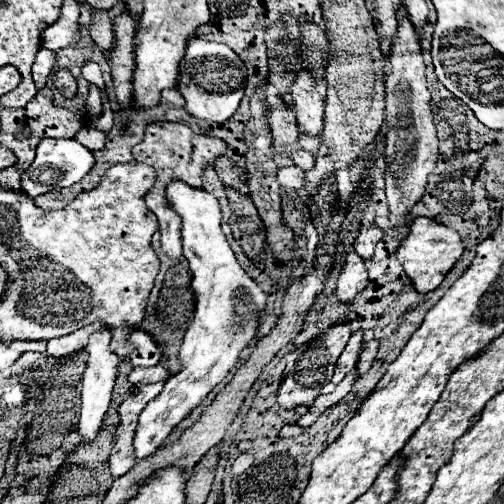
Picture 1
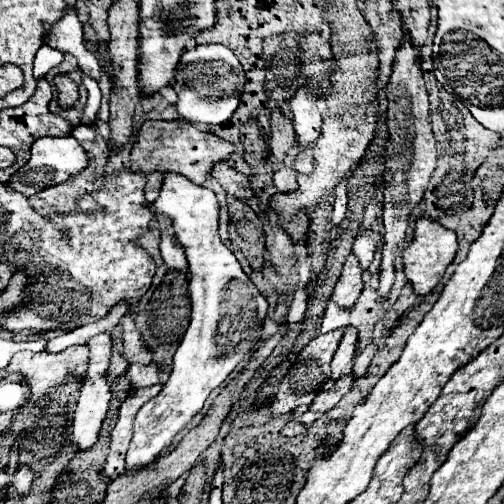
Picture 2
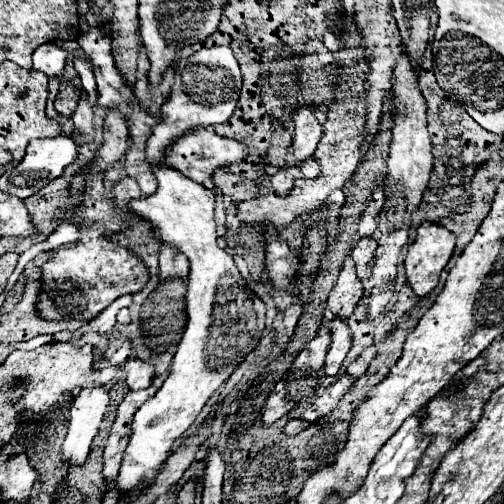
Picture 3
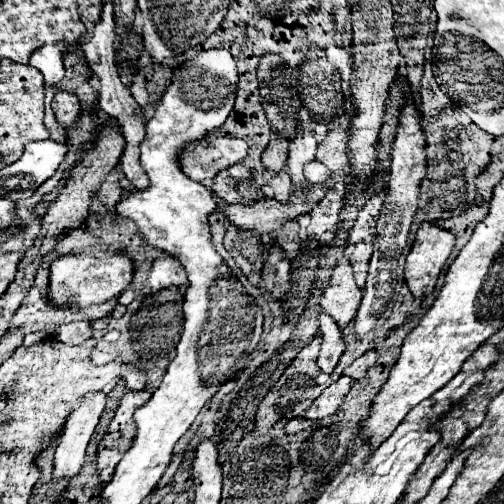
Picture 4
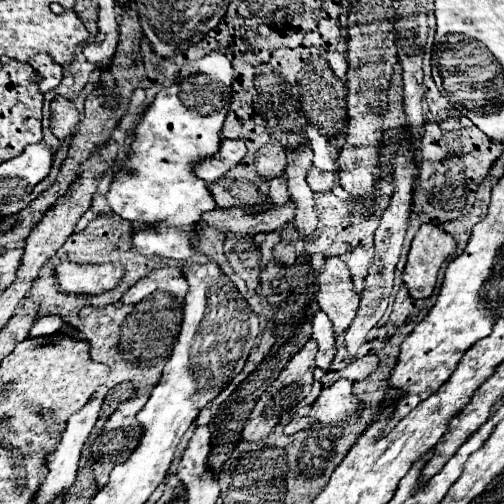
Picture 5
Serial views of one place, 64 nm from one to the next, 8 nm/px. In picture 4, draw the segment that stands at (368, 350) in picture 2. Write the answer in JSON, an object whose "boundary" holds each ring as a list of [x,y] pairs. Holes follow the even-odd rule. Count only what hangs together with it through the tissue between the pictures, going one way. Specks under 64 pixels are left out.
{"boundary":[[[372,350],[372,352],[366,352],[364,356],[360,356],[356,362],[352,362],[346,370],[344,370],[344,376],[350,376],[350,378],[354,378],[354,380],[358,380],[358,378],[362,378],[366,372],[368,372],[368,368],[372,366],[372,364],[376,364],[376,360],[378,360],[378,354]]]}

